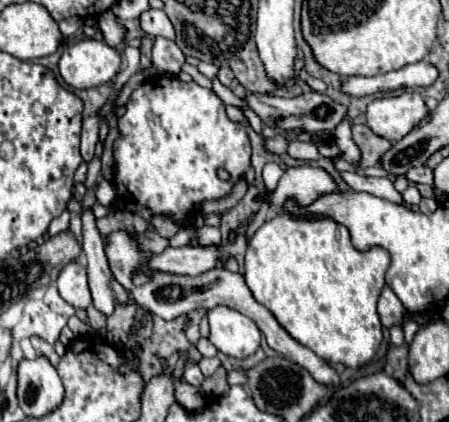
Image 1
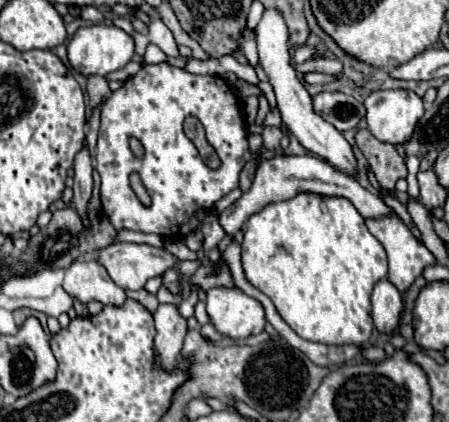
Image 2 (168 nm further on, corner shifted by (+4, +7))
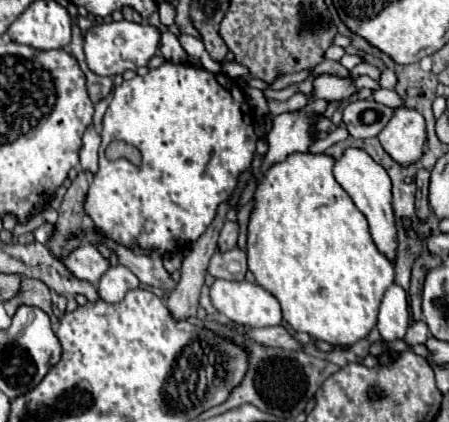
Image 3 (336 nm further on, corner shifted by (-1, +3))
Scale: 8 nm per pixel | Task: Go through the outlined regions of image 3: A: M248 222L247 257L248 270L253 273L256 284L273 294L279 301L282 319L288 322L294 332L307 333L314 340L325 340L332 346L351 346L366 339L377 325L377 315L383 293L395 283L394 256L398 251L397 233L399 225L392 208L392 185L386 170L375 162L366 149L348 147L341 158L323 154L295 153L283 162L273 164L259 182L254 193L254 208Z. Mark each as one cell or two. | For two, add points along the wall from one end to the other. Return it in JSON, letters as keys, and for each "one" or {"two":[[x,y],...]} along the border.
{"A":{"two":[[336,159],[332,168],[334,179],[364,216],[374,245],[393,261]]}}

